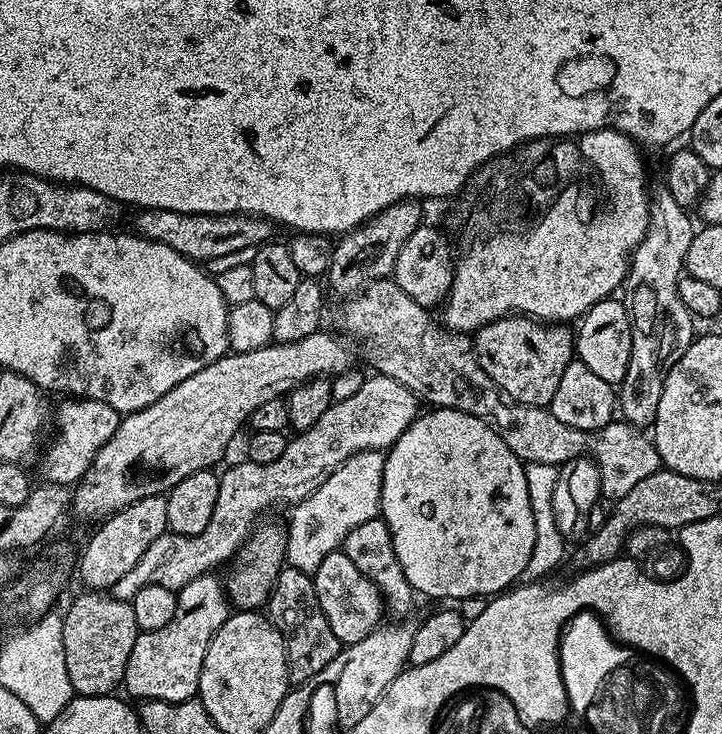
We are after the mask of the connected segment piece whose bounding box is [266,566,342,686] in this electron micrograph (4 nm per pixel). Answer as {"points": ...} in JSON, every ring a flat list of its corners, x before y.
{"points":[[287,566,281,568,276,584,268,595,266,612,284,639,288,679,293,685,307,684,340,653,341,642,334,638,330,622,326,622,326,614,322,614,322,606,318,606,318,594,309,573]]}

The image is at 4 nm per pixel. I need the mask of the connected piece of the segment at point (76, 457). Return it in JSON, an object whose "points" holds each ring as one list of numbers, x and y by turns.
{"points":[[64,398,60,409,55,409,54,424,56,420,56,441,48,450,39,457,40,472,43,479,50,484,75,485,86,470,94,462,96,455,114,438,114,432,118,430,122,414,114,410,114,406,106,406,106,402,97,400,85,400,83,398]]}

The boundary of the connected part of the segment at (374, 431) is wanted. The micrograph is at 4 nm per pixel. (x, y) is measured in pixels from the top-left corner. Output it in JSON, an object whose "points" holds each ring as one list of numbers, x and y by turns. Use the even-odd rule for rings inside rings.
{"points":[[369,375,351,398,333,402,326,414,322,414,322,418,310,426,310,430,295,433,289,439,286,454,282,454,278,462,256,464,245,459,244,464,236,464,222,472,218,502,214,502,214,514,210,514,206,530,193,536,167,531,154,538,154,542,150,542,150,550,142,554,138,566,111,585,111,596,130,602,138,590,151,584,179,590,194,582,194,578,211,573,216,570,212,568,218,567,223,560,228,562,233,559,241,544,247,540,248,533,261,519,260,512,275,504,301,504,307,496,314,494,314,490,318,490,318,486,322,486,322,482,326,482,330,474,334,474,334,470,338,470,338,466,342,466,342,462,354,454,391,448,421,412,421,400,406,386,394,378]]}

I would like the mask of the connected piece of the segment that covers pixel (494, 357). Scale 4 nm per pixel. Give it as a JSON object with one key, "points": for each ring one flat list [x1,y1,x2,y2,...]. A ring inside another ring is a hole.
{"points":[[513,314,479,328,474,333,474,347,482,370,486,370,488,377,509,400,518,404,529,404,535,408,548,408,554,398,554,390,558,390,562,370,566,370,566,366,574,359,574,332,564,322,545,322,531,316]]}

